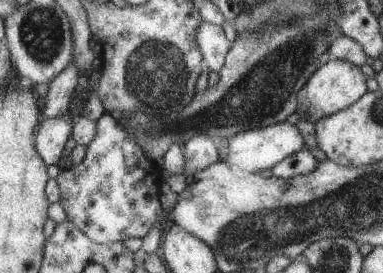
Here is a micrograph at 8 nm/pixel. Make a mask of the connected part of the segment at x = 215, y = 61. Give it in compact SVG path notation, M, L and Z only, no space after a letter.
M202 21L196 36L205 67L211 72L220 72L232 46L223 28L220 25Z

